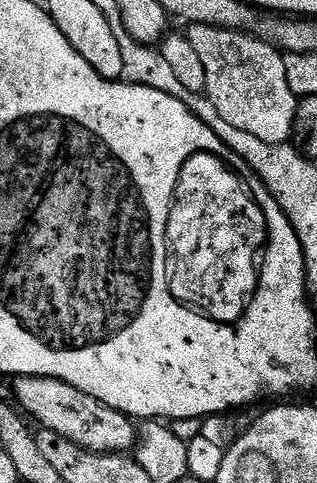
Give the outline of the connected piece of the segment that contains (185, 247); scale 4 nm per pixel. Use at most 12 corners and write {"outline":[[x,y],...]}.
{"outline":[[192,155],[165,243],[178,303],[236,323],[265,214],[230,164]]}

